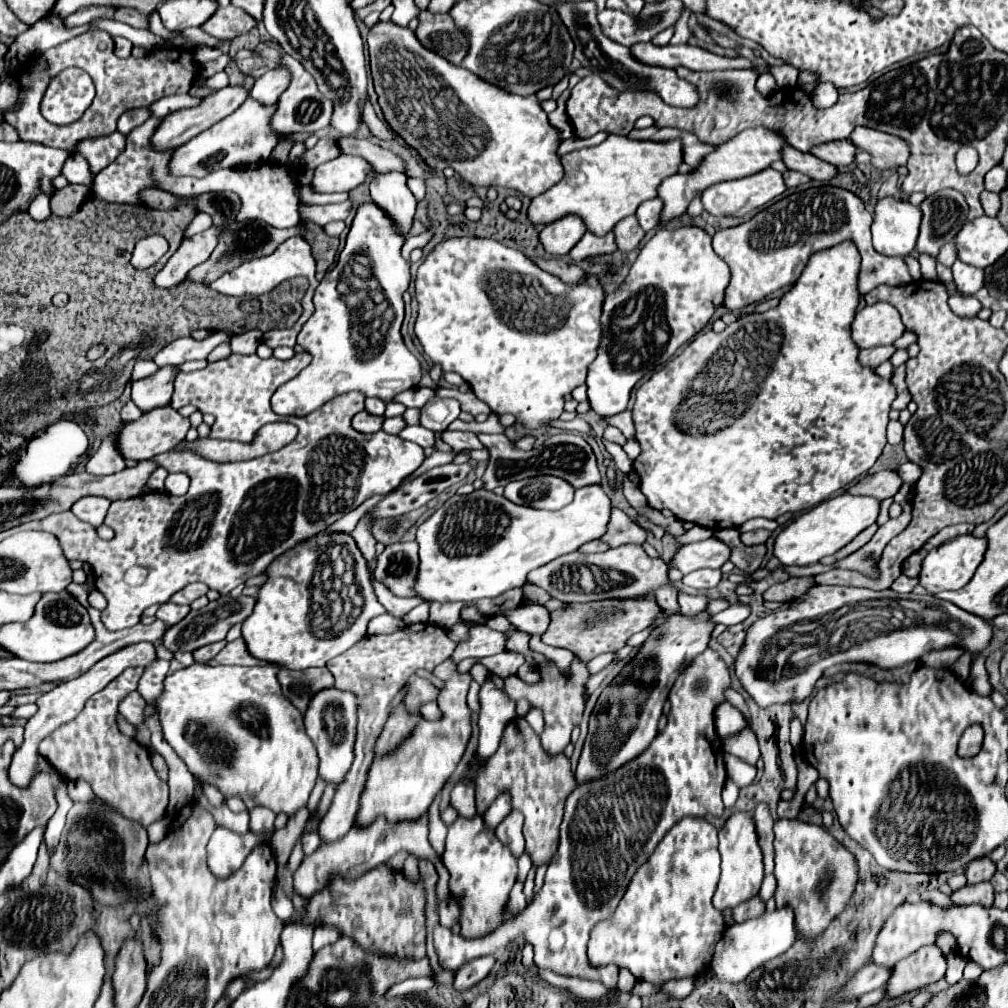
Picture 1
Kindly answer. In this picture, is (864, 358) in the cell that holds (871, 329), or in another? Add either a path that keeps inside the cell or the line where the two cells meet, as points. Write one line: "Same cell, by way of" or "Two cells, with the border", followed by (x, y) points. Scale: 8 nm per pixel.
Two cells, with the border (860, 349), (874, 348), (875, 346), (894, 345)

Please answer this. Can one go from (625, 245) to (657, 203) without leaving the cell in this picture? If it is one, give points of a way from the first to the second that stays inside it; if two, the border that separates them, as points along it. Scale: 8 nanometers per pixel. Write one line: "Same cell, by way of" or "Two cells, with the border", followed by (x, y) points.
Two cells, with the border (636, 215), (639, 224), (641, 225), (641, 228), (646, 233)

